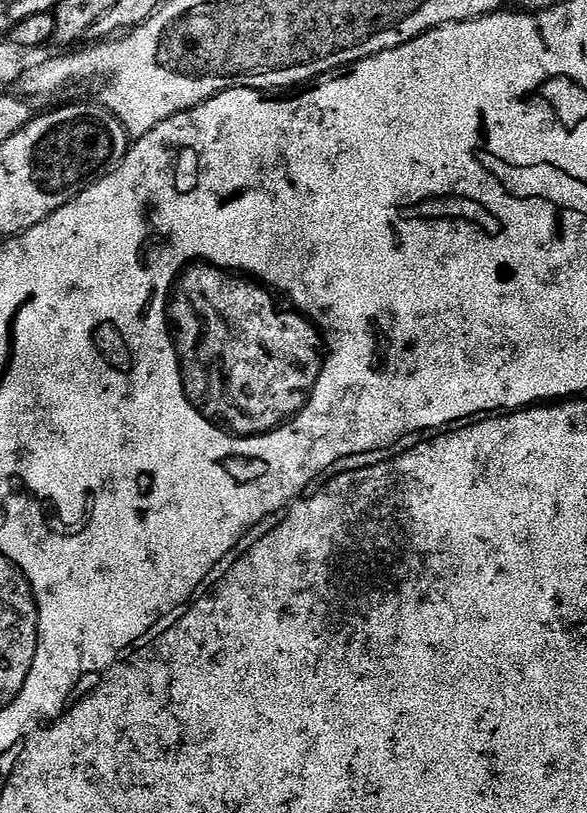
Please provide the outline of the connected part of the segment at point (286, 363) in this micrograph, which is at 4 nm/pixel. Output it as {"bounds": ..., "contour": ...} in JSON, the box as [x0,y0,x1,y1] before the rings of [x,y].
{"bounds":[164,256,332,440],"contour":[[[188,256],[180,268],[176,268],[176,276],[172,276],[172,284],[168,284],[168,292],[164,292],[164,332],[168,332],[168,344],[172,344],[172,356],[176,356],[176,376],[180,376],[180,392],[184,392],[184,404],[208,424],[208,428],[216,428],[220,436],[228,436],[228,440],[264,440],[264,436],[276,436],[276,432],[284,432],[284,428],[292,428],[308,408],[312,408],[312,400],[316,400],[316,388],[320,388],[320,380],[324,380],[324,372],[328,372],[328,364],[332,364],[332,332],[308,312],[308,308],[300,308],[296,304],[296,296],[288,292],[288,288],[280,288],[280,284],[272,284],[268,276],[260,276],[260,272],[252,272],[252,268],[236,268],[236,264],[216,264],[216,260],[208,260],[208,256]]]}

